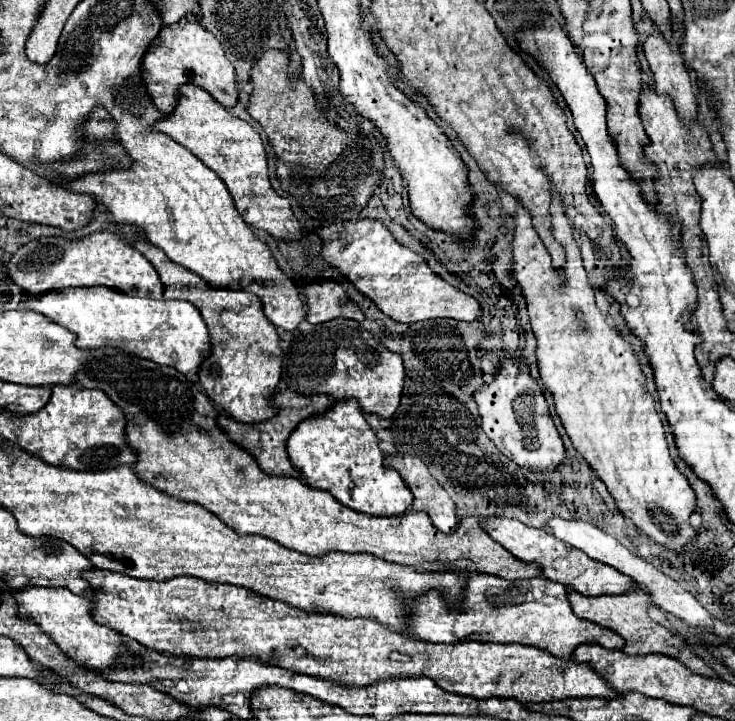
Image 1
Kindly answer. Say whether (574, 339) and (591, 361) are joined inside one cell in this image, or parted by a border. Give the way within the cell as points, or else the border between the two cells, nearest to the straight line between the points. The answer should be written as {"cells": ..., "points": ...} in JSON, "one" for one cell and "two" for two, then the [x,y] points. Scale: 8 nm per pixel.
{"cells":"one","points":[[588,350]]}

